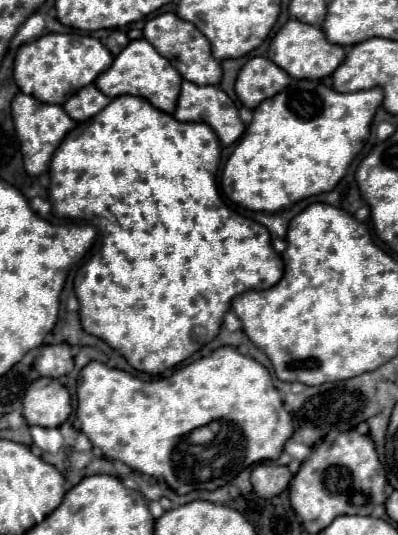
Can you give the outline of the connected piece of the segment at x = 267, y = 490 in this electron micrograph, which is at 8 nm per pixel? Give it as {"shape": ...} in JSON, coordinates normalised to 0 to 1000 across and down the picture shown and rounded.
{"shape":[[[688,865],[643,869],[633,880],[633,892],[628,892],[643,925],[658,933],[704,925],[724,910],[729,895],[734,895],[729,877],[709,873],[709,869],[688,869]]]}

